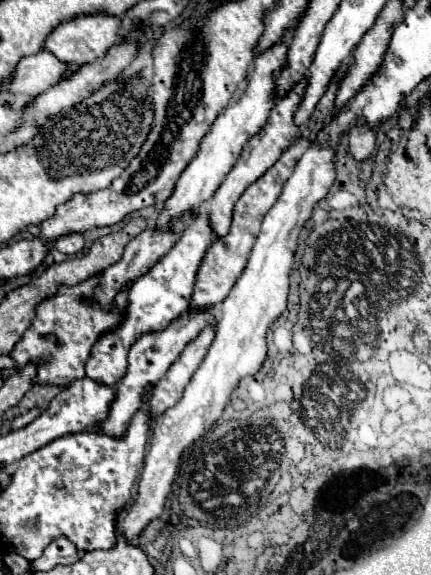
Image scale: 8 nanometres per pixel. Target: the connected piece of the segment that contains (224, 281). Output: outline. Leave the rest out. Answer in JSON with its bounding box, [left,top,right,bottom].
[190,63,348,309]

